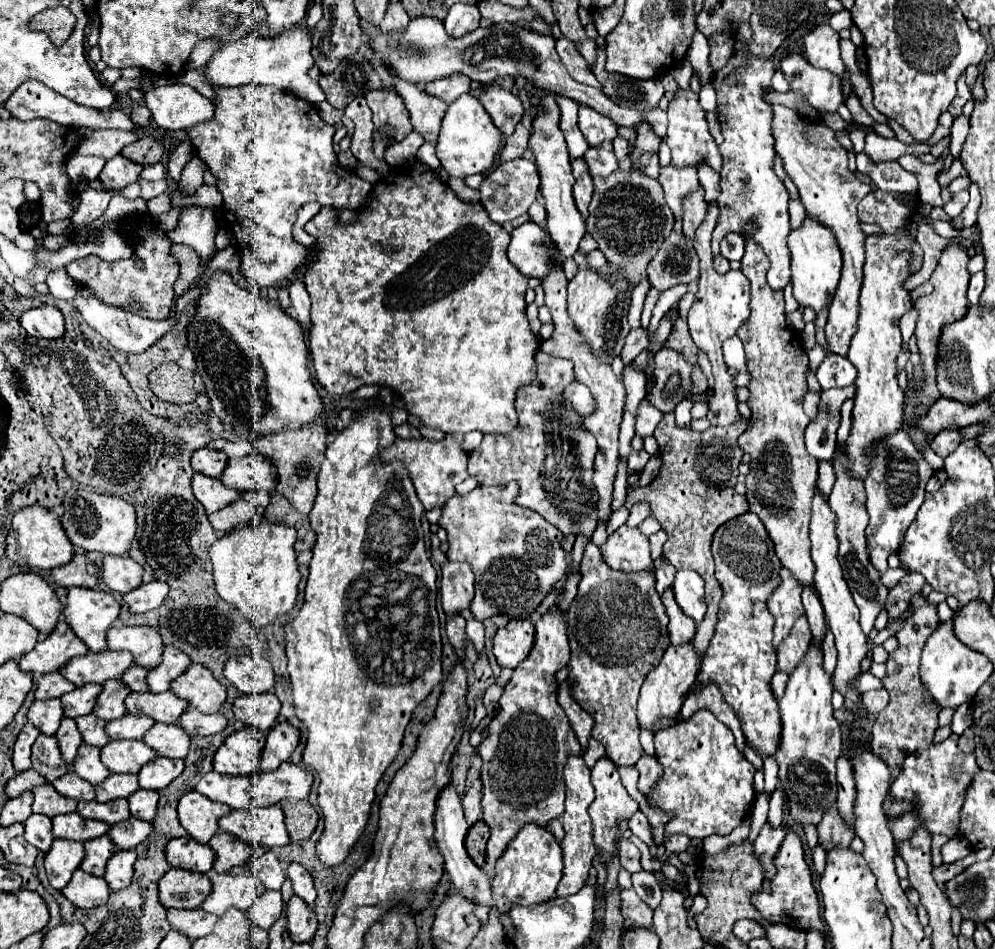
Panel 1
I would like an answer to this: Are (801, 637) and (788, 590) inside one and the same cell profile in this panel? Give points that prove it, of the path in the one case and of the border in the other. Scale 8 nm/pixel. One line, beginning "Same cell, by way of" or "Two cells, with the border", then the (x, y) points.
Two cells, with the border (776, 650), (778, 650), (783, 639), (789, 635), (790, 630), (793, 629), (794, 622), (797, 622), (798, 618), (805, 616)

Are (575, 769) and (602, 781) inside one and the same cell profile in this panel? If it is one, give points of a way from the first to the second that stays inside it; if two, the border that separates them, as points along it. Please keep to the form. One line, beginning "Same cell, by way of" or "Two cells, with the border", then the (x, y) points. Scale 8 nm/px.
Two cells, with the border (591, 768), (591, 783), (593, 783), (595, 788), (596, 797), (591, 805), (589, 805), (588, 814), (593, 824), (594, 844), (598, 853)

